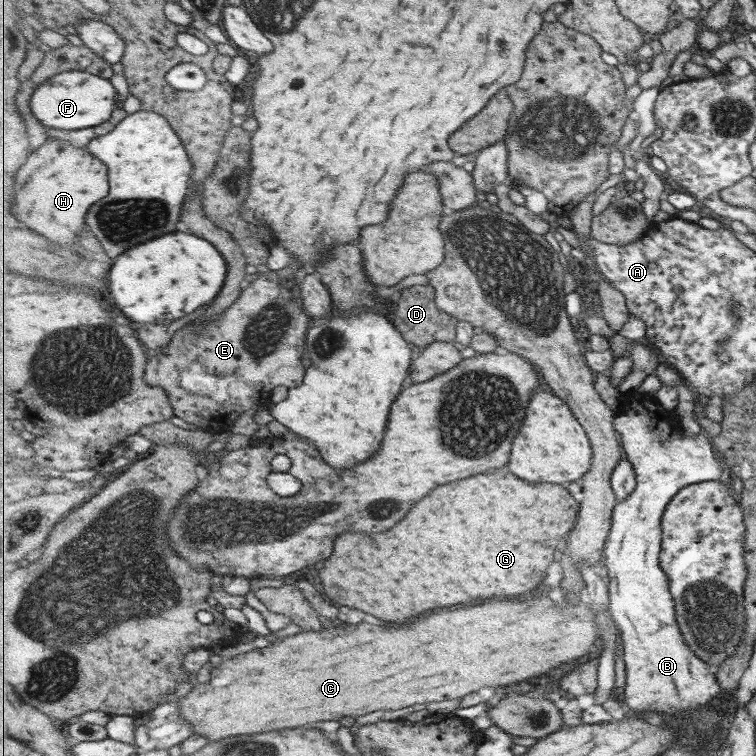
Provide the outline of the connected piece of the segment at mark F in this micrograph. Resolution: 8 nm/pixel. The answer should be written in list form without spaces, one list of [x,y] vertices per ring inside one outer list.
[[[76,70],[57,73],[45,83],[41,83],[39,88],[35,89],[28,107],[33,110],[35,118],[45,124],[45,128],[49,126],[55,130],[83,130],[107,122],[116,108],[116,101],[117,90],[109,79],[89,71]]]

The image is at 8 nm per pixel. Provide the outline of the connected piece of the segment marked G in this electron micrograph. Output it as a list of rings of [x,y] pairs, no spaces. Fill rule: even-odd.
[[[489,470],[461,482],[439,486],[429,498],[415,504],[393,530],[377,536],[359,536],[359,532],[343,534],[334,542],[333,556],[319,565],[319,577],[332,604],[359,609],[370,617],[377,616],[377,620],[391,622],[405,622],[427,610],[451,604],[479,604],[503,596],[517,598],[535,590],[545,580],[561,534],[570,535],[579,516],[579,503],[566,487],[531,483],[509,470]]]

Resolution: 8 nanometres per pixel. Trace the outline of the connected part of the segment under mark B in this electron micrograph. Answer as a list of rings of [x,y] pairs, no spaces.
[[[653,374],[645,378],[645,381],[641,383],[639,389],[635,389],[635,391],[623,393],[620,395],[623,407],[621,408],[621,411],[616,414],[616,417],[614,418],[614,425],[620,433],[620,438],[624,452],[626,453],[626,458],[629,459],[629,462],[632,462],[633,468],[636,470],[638,486],[637,489],[635,489],[635,491],[633,491],[633,493],[631,493],[627,499],[625,499],[625,501],[618,502],[614,510],[612,532],[609,533],[608,544],[605,545],[604,552],[604,563],[606,565],[608,574],[608,577],[606,578],[607,582],[605,583],[607,584],[609,592],[609,612],[611,613],[611,616],[613,616],[614,624],[617,624],[620,630],[620,653],[623,656],[626,671],[626,686],[622,690],[622,695],[625,699],[625,703],[632,710],[637,710],[639,716],[641,716],[640,713],[642,712],[653,712],[667,714],[667,716],[679,716],[679,718],[687,716],[687,718],[689,718],[689,712],[691,712],[691,710],[697,710],[699,706],[703,706],[703,704],[711,702],[711,700],[713,700],[713,698],[715,698],[719,692],[723,692],[723,690],[721,690],[721,686],[719,686],[719,682],[717,682],[717,678],[715,678],[715,672],[711,670],[709,662],[701,660],[701,658],[699,658],[699,656],[697,656],[697,654],[695,654],[695,652],[689,648],[689,643],[685,641],[684,631],[679,628],[676,599],[674,599],[672,595],[672,585],[668,574],[664,571],[664,567],[661,566],[661,550],[664,549],[662,546],[662,521],[664,520],[664,512],[665,509],[668,508],[669,502],[673,500],[673,497],[676,497],[677,494],[680,493],[680,490],[700,482],[717,481],[718,478],[721,478],[721,474],[723,474],[723,464],[721,464],[722,460],[717,458],[717,454],[715,454],[715,448],[713,448],[715,443],[711,442],[709,436],[707,437],[707,435],[704,436],[703,434],[698,433],[685,434],[685,432],[683,432],[683,427],[679,425],[678,409],[667,409],[664,403],[662,403],[660,399],[657,398],[657,392],[659,392],[659,390],[661,390],[663,387],[663,381],[661,381],[657,375]]]

